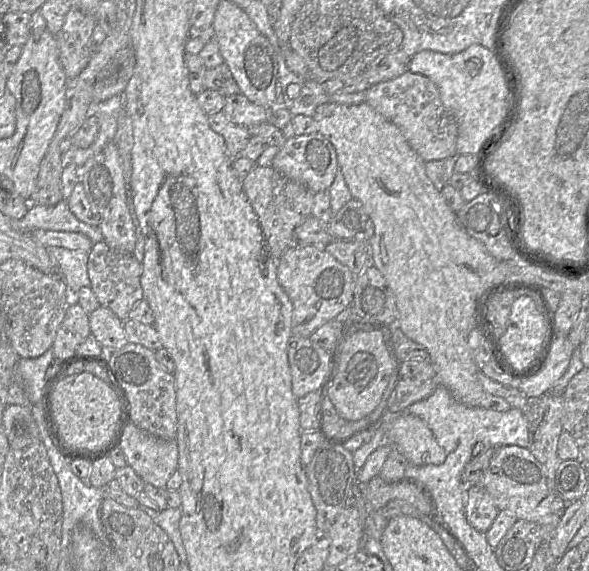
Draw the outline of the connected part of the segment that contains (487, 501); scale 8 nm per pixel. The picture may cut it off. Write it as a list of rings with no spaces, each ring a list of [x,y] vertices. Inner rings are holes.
[[[479,484],[468,490],[466,518],[469,524],[482,533],[486,533],[499,513],[491,495]]]

